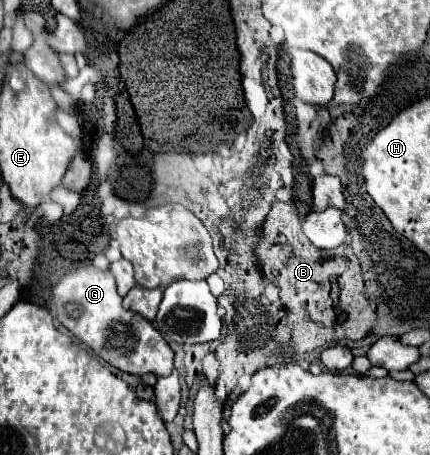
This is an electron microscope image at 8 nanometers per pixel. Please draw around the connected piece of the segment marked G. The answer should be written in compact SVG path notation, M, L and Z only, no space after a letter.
M81 266L65 274L53 288L53 302L57 306L57 320L113 368L133 376L171 374L173 350L149 320L121 306L121 296L115 290L115 280L109 270Z

